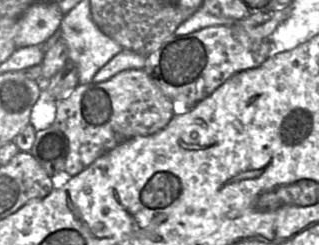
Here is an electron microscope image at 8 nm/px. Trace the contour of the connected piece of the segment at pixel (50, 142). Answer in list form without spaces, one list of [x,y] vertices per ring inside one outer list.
[[[52,124],[50,127],[36,132],[35,141],[29,153],[52,177],[65,170],[68,152],[69,142],[67,137]]]

